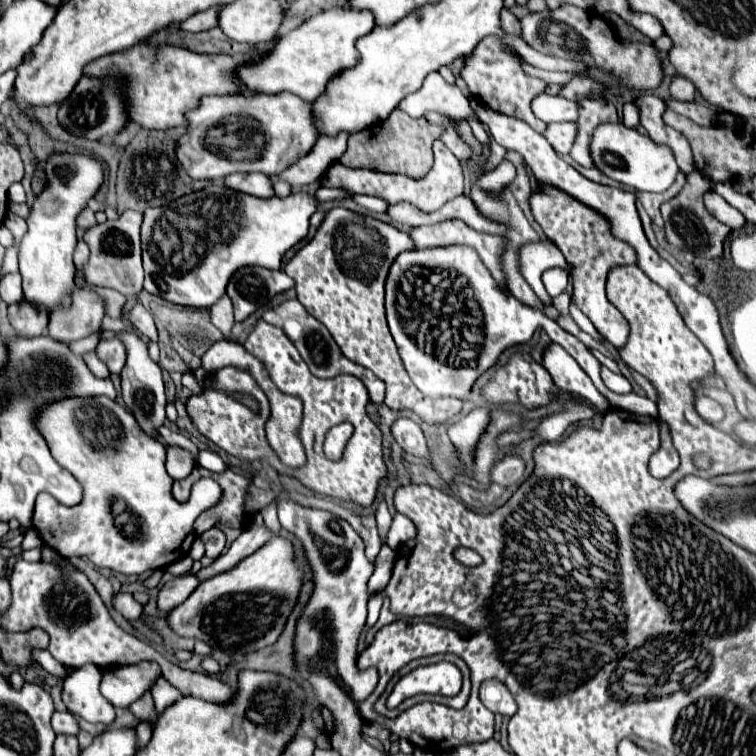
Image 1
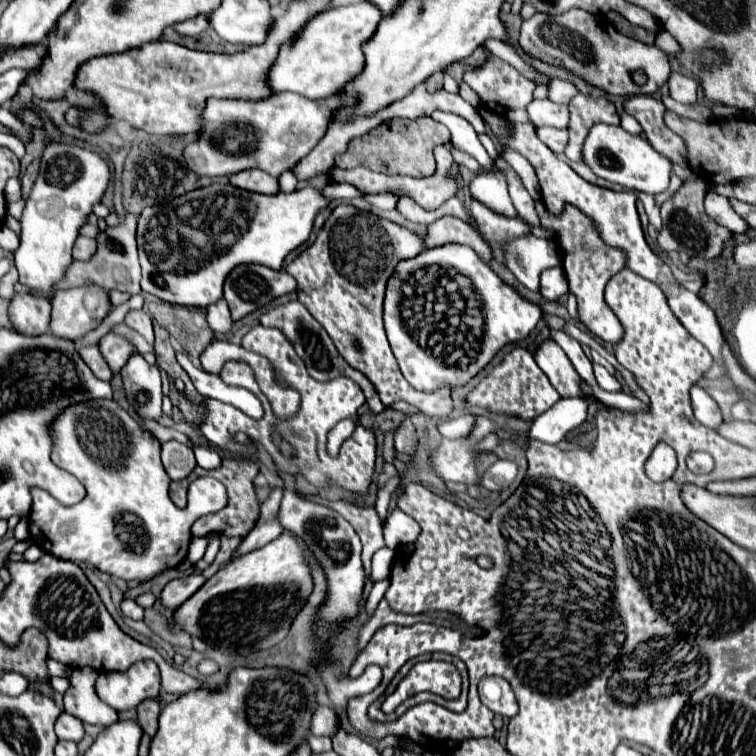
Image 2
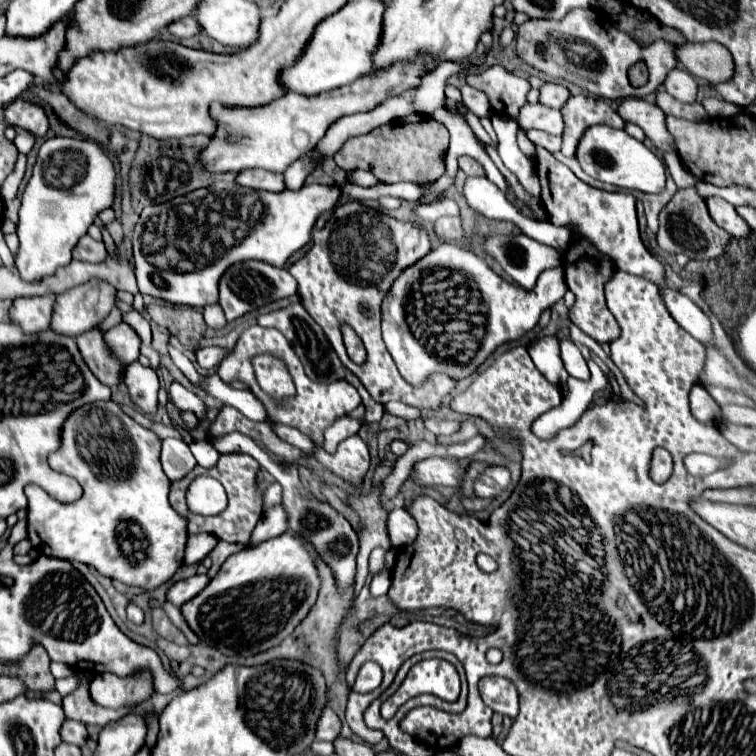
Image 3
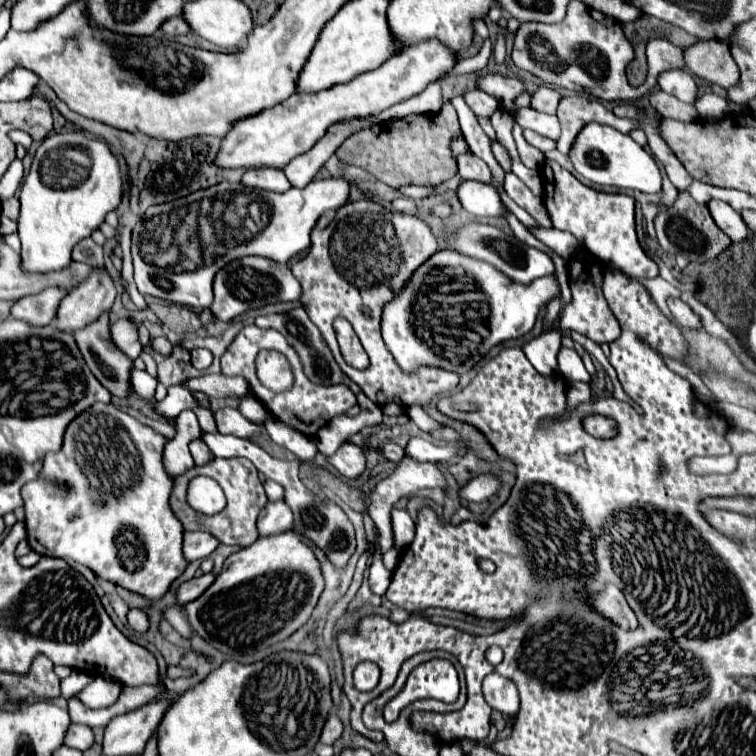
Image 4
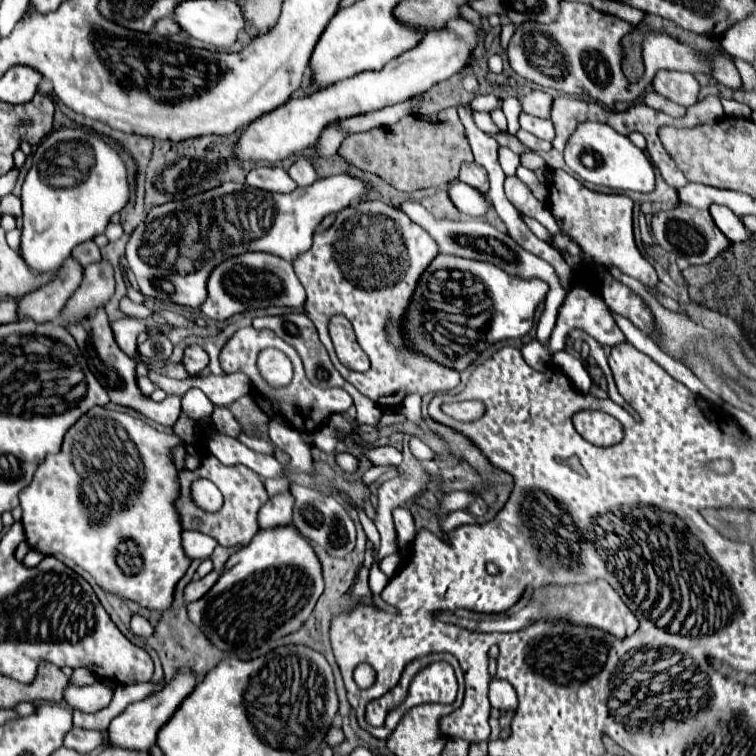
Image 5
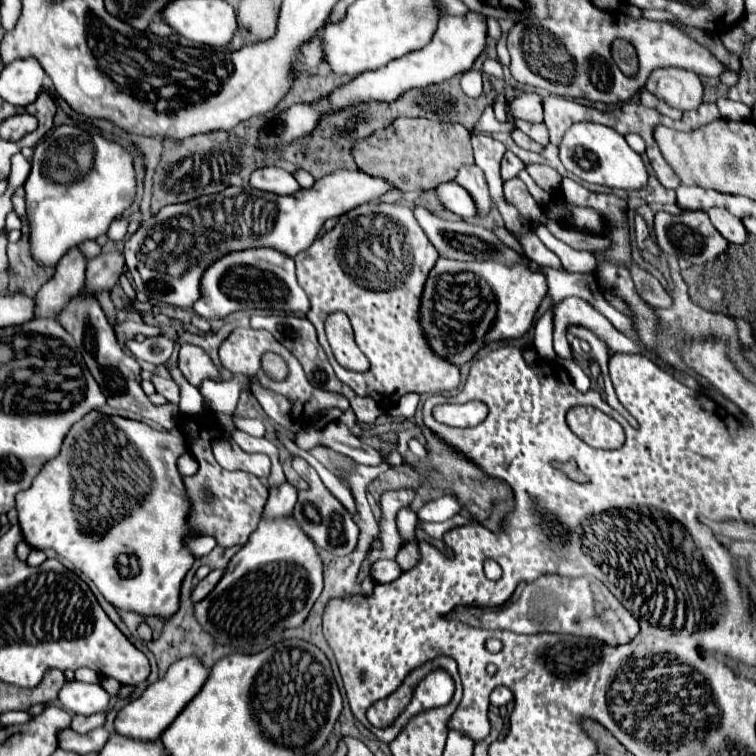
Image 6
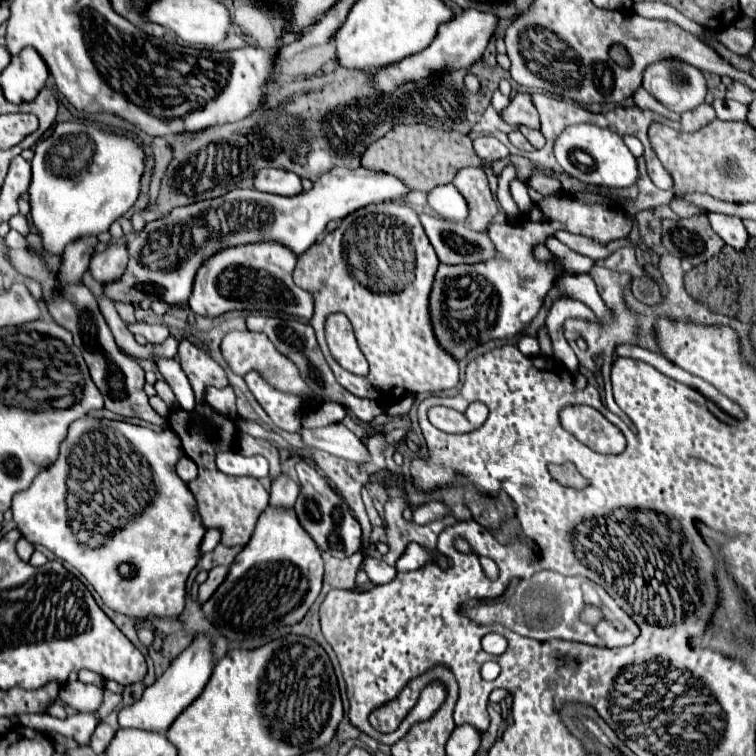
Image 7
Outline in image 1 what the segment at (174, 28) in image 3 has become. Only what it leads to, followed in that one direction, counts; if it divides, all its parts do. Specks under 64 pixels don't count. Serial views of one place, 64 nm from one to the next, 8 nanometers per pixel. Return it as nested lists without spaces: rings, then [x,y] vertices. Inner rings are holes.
[[[208,8],[208,12],[196,12],[196,16],[190,16],[180,24],[186,32],[204,32],[216,26],[216,16],[220,16],[220,8]]]

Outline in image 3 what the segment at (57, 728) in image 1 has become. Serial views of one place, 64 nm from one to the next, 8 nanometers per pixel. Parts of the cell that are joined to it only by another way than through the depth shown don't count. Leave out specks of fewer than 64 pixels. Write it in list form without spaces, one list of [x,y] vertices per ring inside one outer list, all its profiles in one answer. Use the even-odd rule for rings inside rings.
[[[64,720],[60,728],[60,736],[62,736],[62,742],[82,746],[88,738],[88,732],[86,732],[86,726],[80,724],[78,720]]]

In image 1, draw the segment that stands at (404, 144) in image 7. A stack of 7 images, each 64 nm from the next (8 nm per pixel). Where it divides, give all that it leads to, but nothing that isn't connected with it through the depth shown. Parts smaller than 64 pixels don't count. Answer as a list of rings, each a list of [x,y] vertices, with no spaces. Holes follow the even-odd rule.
[[[398,108],[376,128],[356,132],[348,138],[348,150],[340,162],[352,168],[372,168],[380,172],[404,174],[410,178],[422,178],[432,168],[432,142],[442,134],[440,126],[430,124],[426,118],[410,118]]]

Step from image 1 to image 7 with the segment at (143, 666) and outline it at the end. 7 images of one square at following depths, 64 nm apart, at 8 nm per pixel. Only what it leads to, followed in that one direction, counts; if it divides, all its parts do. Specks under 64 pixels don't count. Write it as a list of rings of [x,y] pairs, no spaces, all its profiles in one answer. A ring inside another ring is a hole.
[[[68,682],[60,688],[58,696],[68,708],[74,708],[76,712],[96,712],[102,702],[104,702],[104,690],[94,686],[94,684],[84,684],[84,682]]]

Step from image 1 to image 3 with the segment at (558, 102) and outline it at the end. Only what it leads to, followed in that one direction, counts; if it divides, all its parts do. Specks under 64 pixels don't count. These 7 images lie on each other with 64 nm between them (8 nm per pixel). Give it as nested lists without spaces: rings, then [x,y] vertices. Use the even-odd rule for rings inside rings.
[[[540,102],[536,104],[526,104],[520,110],[520,120],[518,120],[520,128],[538,128],[550,134],[562,134],[564,130],[564,118],[560,116],[560,110],[544,106]]]

